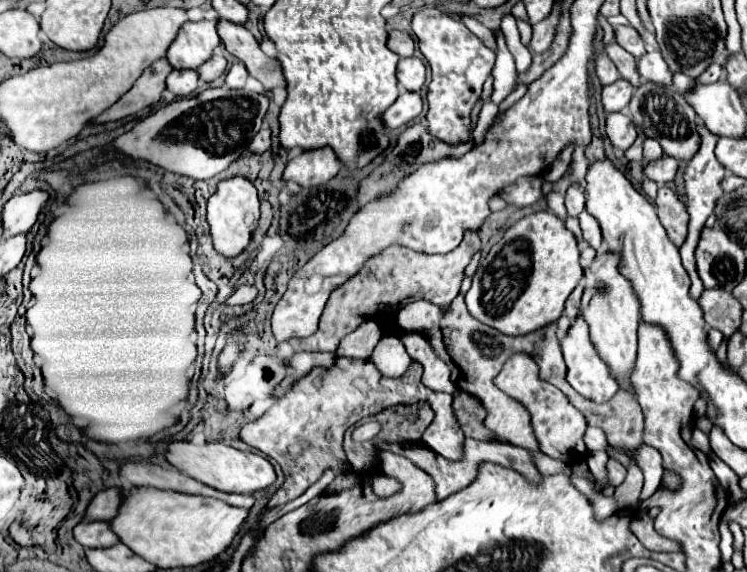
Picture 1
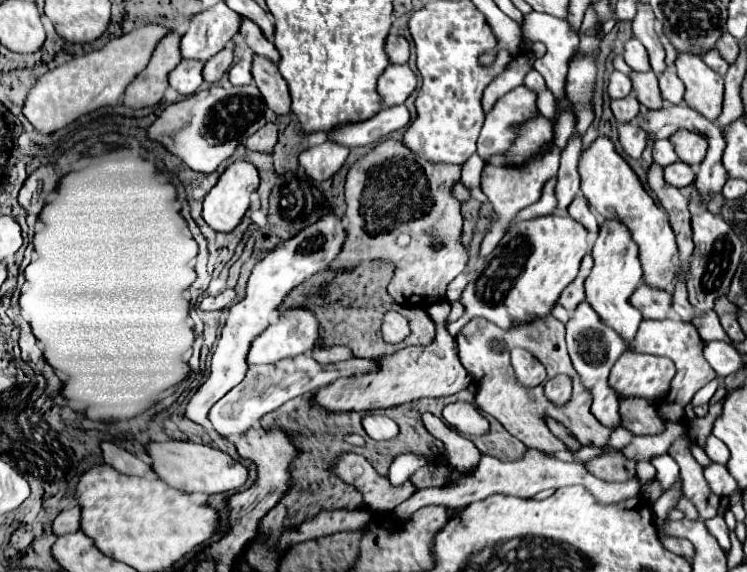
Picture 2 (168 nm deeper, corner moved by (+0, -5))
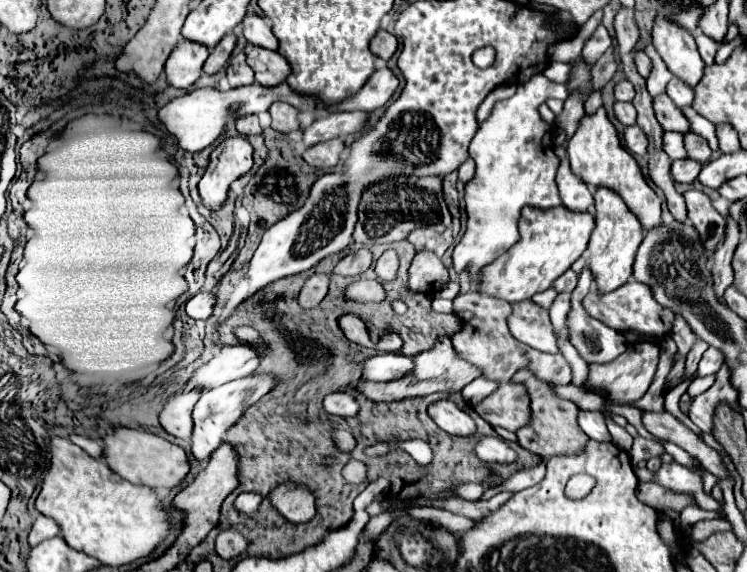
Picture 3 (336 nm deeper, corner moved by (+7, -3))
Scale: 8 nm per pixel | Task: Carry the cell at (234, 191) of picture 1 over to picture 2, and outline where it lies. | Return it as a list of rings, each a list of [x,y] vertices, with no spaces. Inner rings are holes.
[[[235,161],[231,163],[225,173],[219,177],[217,185],[209,191],[209,195],[203,201],[203,219],[205,223],[217,231],[217,233],[231,233],[237,225],[241,225],[245,213],[249,211],[251,205],[251,193],[257,191],[259,187],[259,175],[255,165],[247,163],[247,161]]]

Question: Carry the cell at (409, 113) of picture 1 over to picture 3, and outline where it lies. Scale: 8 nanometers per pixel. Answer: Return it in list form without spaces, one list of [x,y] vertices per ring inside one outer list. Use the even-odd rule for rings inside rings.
[[[328,113],[324,117],[318,117],[312,125],[308,125],[302,133],[302,143],[306,147],[312,147],[316,143],[340,137],[340,135],[352,135],[362,131],[366,125],[366,113]]]

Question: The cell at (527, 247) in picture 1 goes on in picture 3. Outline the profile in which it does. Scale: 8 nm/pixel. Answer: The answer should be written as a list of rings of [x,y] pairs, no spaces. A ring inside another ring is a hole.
[[[564,205],[550,209],[524,207],[518,227],[520,241],[482,271],[482,281],[478,287],[482,293],[502,297],[508,303],[530,299],[534,293],[548,289],[564,271],[570,269],[570,265],[588,247],[594,229],[594,213],[570,211]]]

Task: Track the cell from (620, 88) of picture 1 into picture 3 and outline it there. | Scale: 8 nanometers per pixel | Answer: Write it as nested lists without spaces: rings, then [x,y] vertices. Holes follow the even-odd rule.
[[[616,101],[614,113],[622,125],[636,125],[636,109],[632,103],[618,103]]]

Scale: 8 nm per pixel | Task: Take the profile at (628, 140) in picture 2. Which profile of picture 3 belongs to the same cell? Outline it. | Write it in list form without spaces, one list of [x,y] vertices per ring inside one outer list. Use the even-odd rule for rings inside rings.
[[[638,125],[626,127],[624,141],[626,141],[626,147],[632,155],[640,155],[640,157],[648,155],[648,137],[644,135],[642,129],[638,129]]]

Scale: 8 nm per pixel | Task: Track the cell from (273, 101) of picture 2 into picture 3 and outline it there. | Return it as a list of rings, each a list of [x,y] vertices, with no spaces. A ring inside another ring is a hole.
[[[274,103],[270,107],[270,115],[272,115],[272,129],[280,131],[280,133],[292,133],[300,129],[300,121],[298,121],[298,109],[286,103]]]

